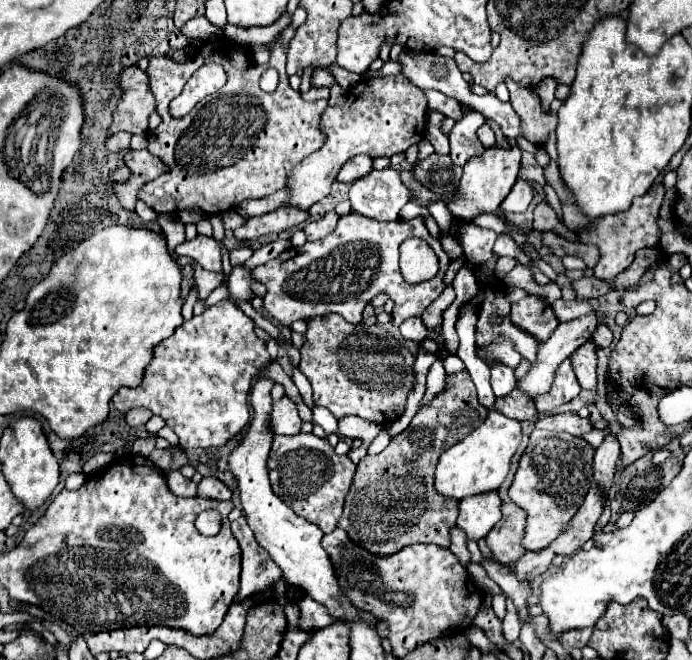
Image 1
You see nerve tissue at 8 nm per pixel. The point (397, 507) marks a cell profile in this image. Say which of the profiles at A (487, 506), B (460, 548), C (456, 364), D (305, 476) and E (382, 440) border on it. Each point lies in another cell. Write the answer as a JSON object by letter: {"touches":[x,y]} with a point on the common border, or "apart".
{"A":{"touches":[458,513]},"B":{"touches":[450,536]},"C":{"touches":[456,373]},"D":{"touches":[346,495]},"E":{"touches":[380,451]}}

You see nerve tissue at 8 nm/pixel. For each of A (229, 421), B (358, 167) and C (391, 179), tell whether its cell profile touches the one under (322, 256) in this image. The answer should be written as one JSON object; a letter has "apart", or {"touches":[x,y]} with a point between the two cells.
{"A":{"touches":[252,277]},"B":"apart","C":{"touches":[374,218]}}

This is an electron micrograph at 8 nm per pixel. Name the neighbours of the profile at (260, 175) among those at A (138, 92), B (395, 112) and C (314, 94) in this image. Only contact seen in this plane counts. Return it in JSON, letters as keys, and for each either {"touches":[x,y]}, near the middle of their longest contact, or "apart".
{"A":{"touches":[150,89]},"B":{"touches":[310,153]},"C":{"touches":[311,101]}}

